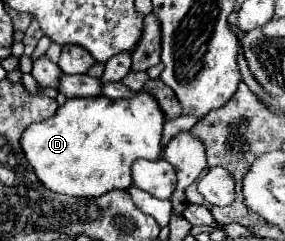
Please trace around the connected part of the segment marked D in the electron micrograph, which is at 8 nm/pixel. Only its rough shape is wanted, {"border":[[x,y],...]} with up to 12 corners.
{"border":[[68,98],[20,146],[48,190],[98,198],[162,154],[164,114]]}

